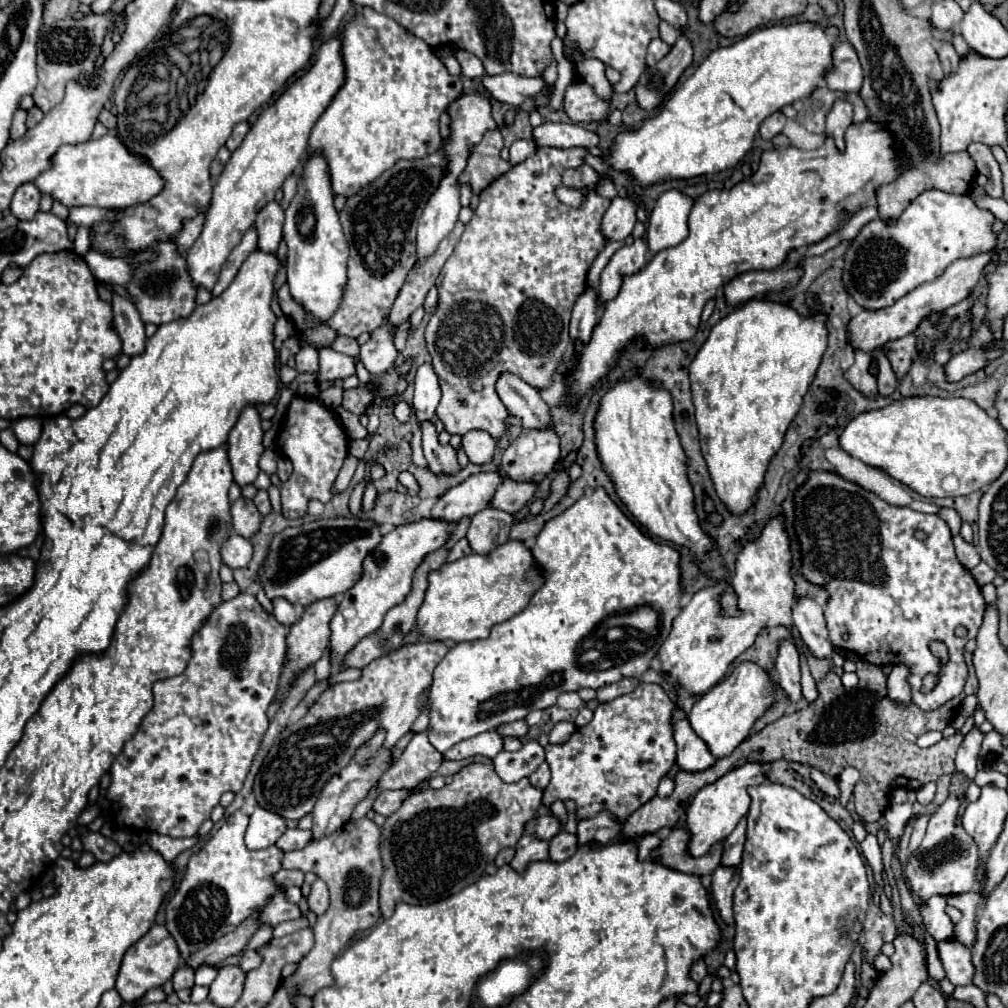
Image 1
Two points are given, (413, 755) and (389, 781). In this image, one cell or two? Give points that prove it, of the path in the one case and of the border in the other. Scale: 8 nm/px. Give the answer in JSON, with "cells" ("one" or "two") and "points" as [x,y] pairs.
{"cells":"one","points":[[399,766]]}

